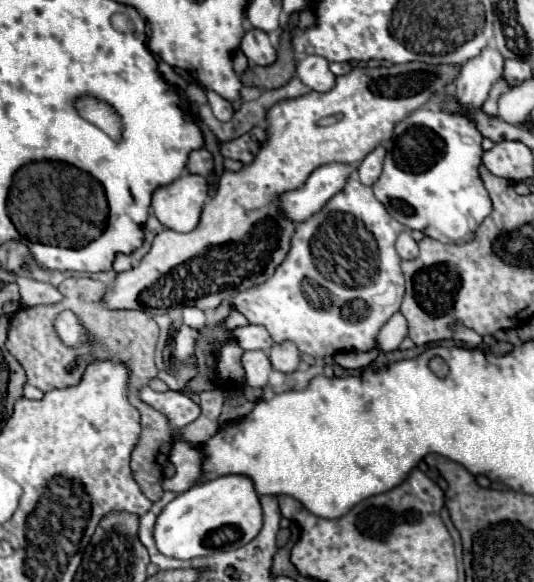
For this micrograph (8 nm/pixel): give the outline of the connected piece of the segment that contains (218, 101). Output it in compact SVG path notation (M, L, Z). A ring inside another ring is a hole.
M207 92L207 98L209 98L209 106L215 114L217 120L221 122L229 122L233 118L233 108L231 108L231 102L227 102L225 98L217 96L215 92Z

